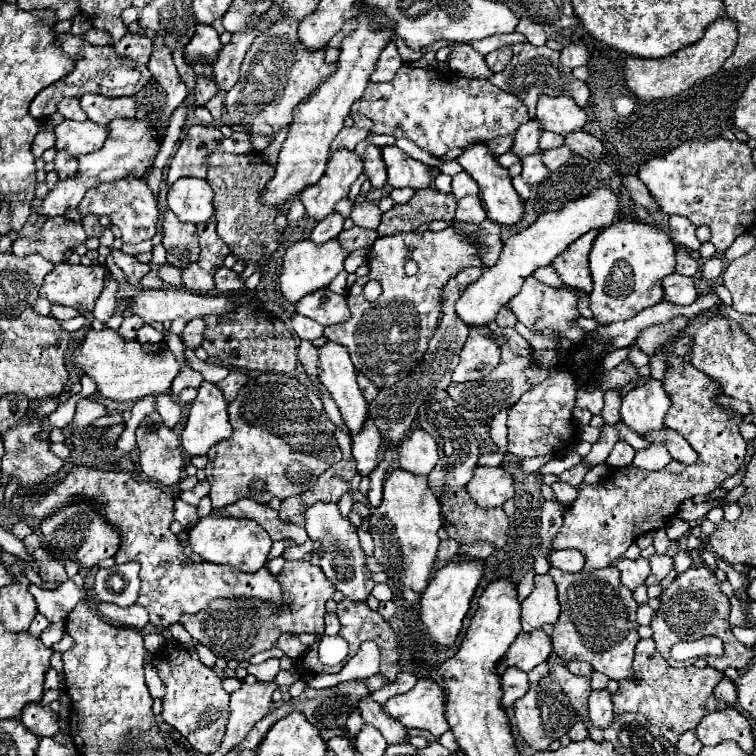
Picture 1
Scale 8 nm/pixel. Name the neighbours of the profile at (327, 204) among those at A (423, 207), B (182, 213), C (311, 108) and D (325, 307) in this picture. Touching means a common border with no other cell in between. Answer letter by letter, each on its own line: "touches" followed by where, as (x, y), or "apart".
A: apart
B: apart
C: touches (319, 179)
D: apart

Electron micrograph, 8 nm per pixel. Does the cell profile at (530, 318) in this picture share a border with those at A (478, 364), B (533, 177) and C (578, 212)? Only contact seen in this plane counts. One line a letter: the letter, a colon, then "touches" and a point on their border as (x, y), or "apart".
A: apart
B: apart
C: touches (518, 292)

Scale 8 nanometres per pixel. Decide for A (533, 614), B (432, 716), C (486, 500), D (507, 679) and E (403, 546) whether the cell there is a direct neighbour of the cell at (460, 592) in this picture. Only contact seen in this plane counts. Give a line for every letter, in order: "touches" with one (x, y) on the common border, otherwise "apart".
A: apart
B: apart
C: apart
D: apart
E: touches (429, 580)

